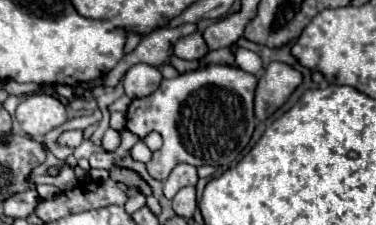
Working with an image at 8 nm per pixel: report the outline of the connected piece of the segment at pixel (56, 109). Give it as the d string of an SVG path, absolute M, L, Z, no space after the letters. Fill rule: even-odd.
M36 93L36 95L28 95L18 105L16 119L26 135L40 137L52 131L54 127L60 127L68 119L68 115L66 115L66 107L58 99Z

